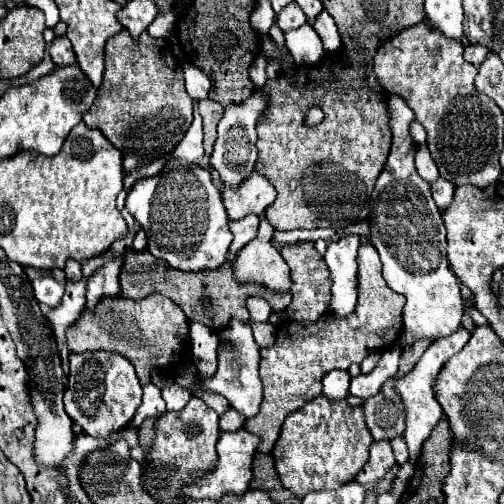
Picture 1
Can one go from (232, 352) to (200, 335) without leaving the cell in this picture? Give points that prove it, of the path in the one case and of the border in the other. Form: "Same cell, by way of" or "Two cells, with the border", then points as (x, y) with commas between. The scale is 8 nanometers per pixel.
Two cells, with the border (198, 374), (203, 375), (203, 377), (212, 377), (215, 374), (215, 371), (217, 370), (218, 348), (222, 345), (221, 338), (218, 336), (217, 333)

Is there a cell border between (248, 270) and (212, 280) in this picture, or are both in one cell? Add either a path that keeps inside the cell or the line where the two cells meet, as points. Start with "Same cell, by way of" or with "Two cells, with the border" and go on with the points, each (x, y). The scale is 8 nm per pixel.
Two cells, with the border (236, 254), (236, 257), (231, 261), (235, 281), (238, 281), (240, 284), (263, 286), (277, 293), (290, 292)

